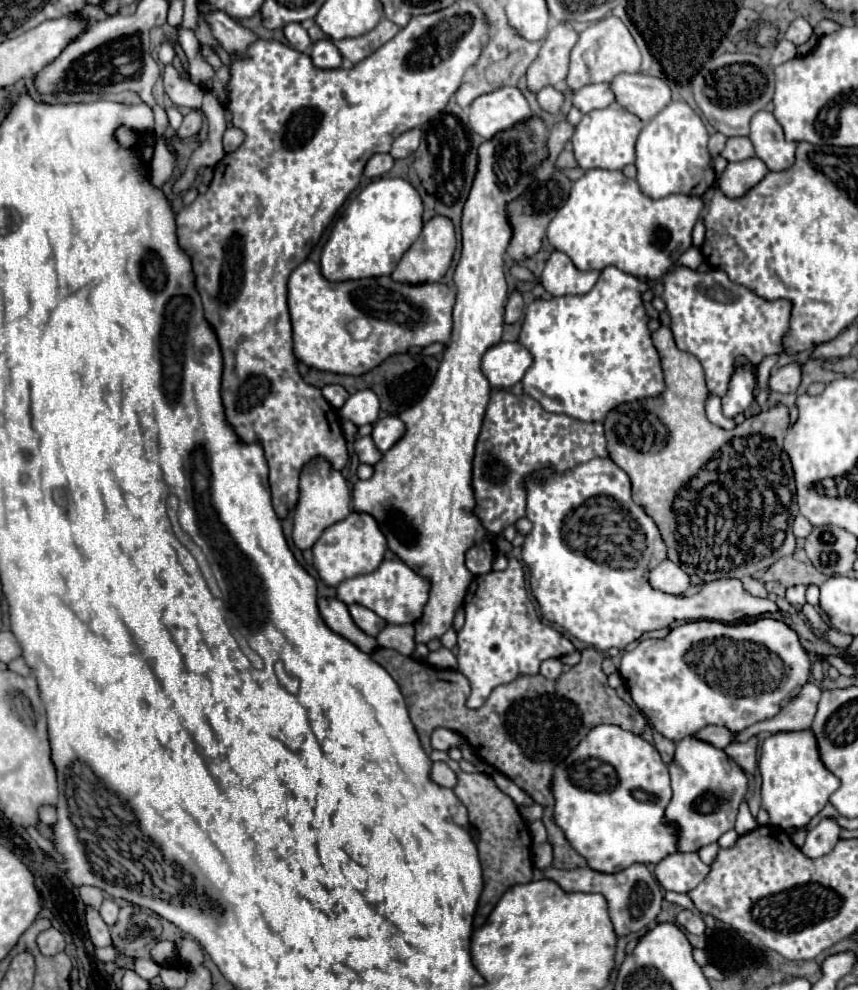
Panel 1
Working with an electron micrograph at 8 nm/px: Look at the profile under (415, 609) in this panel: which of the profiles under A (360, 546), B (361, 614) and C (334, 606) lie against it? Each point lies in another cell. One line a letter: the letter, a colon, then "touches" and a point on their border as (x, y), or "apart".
A: touches (362, 574)
B: touches (369, 609)
C: touches (341, 601)

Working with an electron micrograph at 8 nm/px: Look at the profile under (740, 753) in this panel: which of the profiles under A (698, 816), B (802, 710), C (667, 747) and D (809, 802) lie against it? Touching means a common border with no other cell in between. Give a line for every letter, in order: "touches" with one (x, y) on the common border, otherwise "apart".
A: touches (734, 761)
B: touches (747, 739)
C: apart
D: touches (757, 760)

